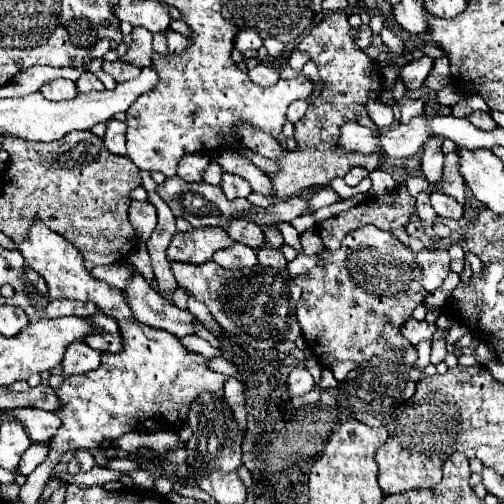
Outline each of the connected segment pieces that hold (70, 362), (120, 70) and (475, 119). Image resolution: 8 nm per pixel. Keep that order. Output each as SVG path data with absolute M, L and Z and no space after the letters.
M87 343L69 345L69 349L65 353L65 361L61 363L63 375L71 377L77 373L87 373L87 371L97 369L101 365L101 355L103 355L101 351L91 349Z
M103 61L103 71L109 73L117 83L125 83L133 77L137 77L141 73L141 67L137 65L129 65L129 63L123 63L123 61Z
M473 111L473 113L469 115L469 121L471 121L475 127L479 127L479 129L493 129L493 127L497 127L495 121L491 119L491 115L485 113L485 111Z

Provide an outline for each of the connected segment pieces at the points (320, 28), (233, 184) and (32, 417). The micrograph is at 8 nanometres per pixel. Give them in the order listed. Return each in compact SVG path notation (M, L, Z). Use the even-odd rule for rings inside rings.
M341 11L329 13L321 19L317 27L311 29L307 37L295 47L301 53L307 53L309 59L319 67L319 75L323 79L323 91L319 99L315 99L307 113L295 123L295 141L299 151L287 153L281 165L281 173L271 175L275 195L285 199L291 195L299 195L303 189L321 189L329 185L335 177L343 177L349 167L365 167L367 171L379 169L381 153L341 153L339 151L339 133L341 127L349 121L357 121L363 127L379 129L371 117L367 115L367 101L377 99L381 93L381 65L371 61L351 39L349 39L349 21L347 15Z
M223 173L223 181L221 181L221 189L225 193L227 199L237 199L237 197L247 197L251 193L251 187L245 179L231 175L231 173Z
M15 409L13 417L25 425L29 437L37 443L51 439L61 427L61 419L55 413L45 413L41 409Z

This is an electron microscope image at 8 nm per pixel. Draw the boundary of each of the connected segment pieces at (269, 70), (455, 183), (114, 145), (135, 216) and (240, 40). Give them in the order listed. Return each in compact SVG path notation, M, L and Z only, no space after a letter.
M259 63L253 69L249 69L249 77L257 85L273 85L279 79L277 71L273 67L269 67L269 65L263 65L263 63Z
M459 151L445 155L445 185L441 185L441 193L451 195L465 205L465 181L459 173Z
M111 119L107 123L107 133L103 137L107 149L117 155L125 155L125 137L127 137L127 123Z
M131 201L131 207L129 207L129 219L131 219L131 225L133 229L137 231L137 235L147 241L149 235L153 233L155 225L157 225L157 213L153 209L153 205L149 201Z
M239 31L235 37L235 47L261 47L263 39L253 31Z

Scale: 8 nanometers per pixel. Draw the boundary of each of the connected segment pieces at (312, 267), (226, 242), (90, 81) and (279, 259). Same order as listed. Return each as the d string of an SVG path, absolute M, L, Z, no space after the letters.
M279 223L277 229L283 233L285 245L297 251L287 271L303 289L297 319L319 365L331 369L337 381L343 381L349 371L383 353L397 353L405 365L415 365L417 349L403 337L401 327L427 293L421 293L421 269L411 247L401 245L389 231L363 225L347 233L339 249L305 255L291 223Z
M221 227L191 229L185 233L175 233L171 245L167 247L169 261L181 263L205 263L213 257L215 251L231 247L235 241Z
M85 73L85 75L81 75L81 77L77 79L77 89L79 89L81 93L89 93L89 91L101 91L101 89L105 89L105 87L103 87L103 83L101 83L93 73Z
M259 249L257 257L259 257L259 265L263 267L285 267L287 265L287 259L277 249Z

